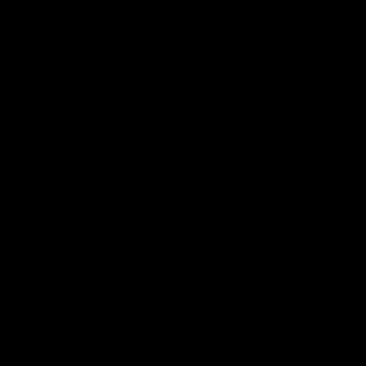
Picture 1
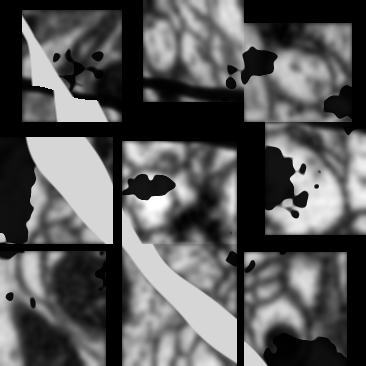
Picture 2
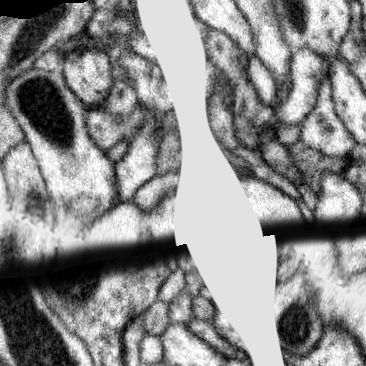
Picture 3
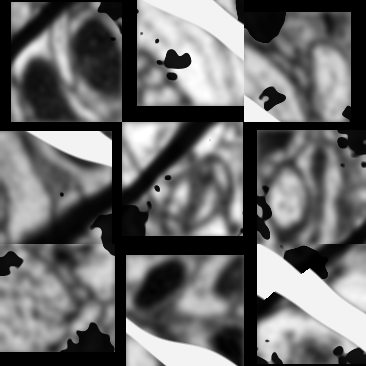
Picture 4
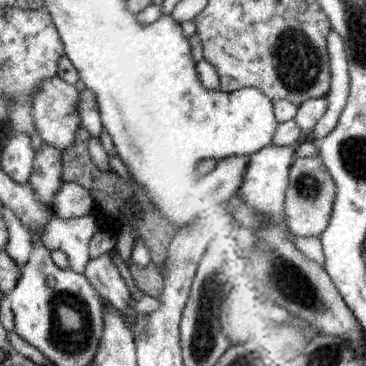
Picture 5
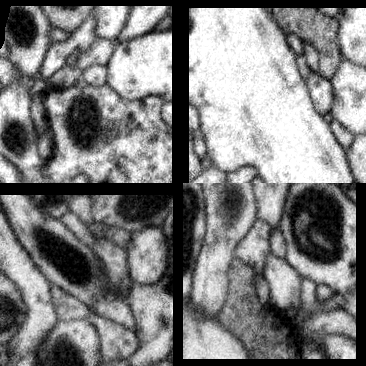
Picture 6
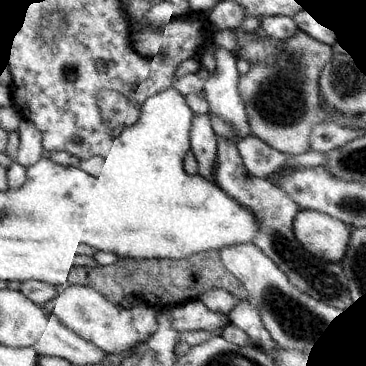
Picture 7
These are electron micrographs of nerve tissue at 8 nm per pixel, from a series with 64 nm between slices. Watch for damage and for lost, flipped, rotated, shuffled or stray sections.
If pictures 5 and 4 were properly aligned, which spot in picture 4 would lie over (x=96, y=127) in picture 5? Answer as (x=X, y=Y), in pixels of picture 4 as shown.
(x=300, y=82)

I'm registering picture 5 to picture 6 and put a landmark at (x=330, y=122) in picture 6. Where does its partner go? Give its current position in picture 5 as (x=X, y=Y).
(x=77, y=80)

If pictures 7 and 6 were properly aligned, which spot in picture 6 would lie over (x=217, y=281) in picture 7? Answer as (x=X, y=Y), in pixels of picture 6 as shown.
(x=243, y=295)

